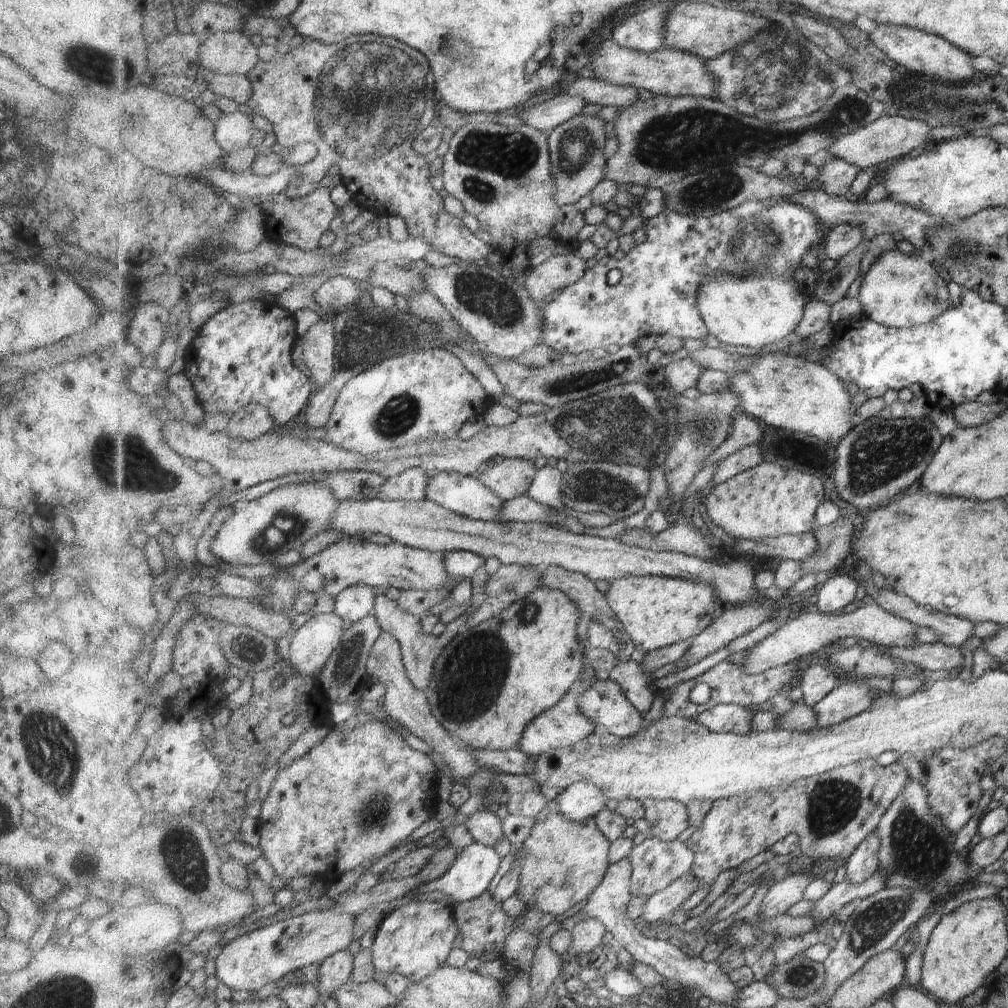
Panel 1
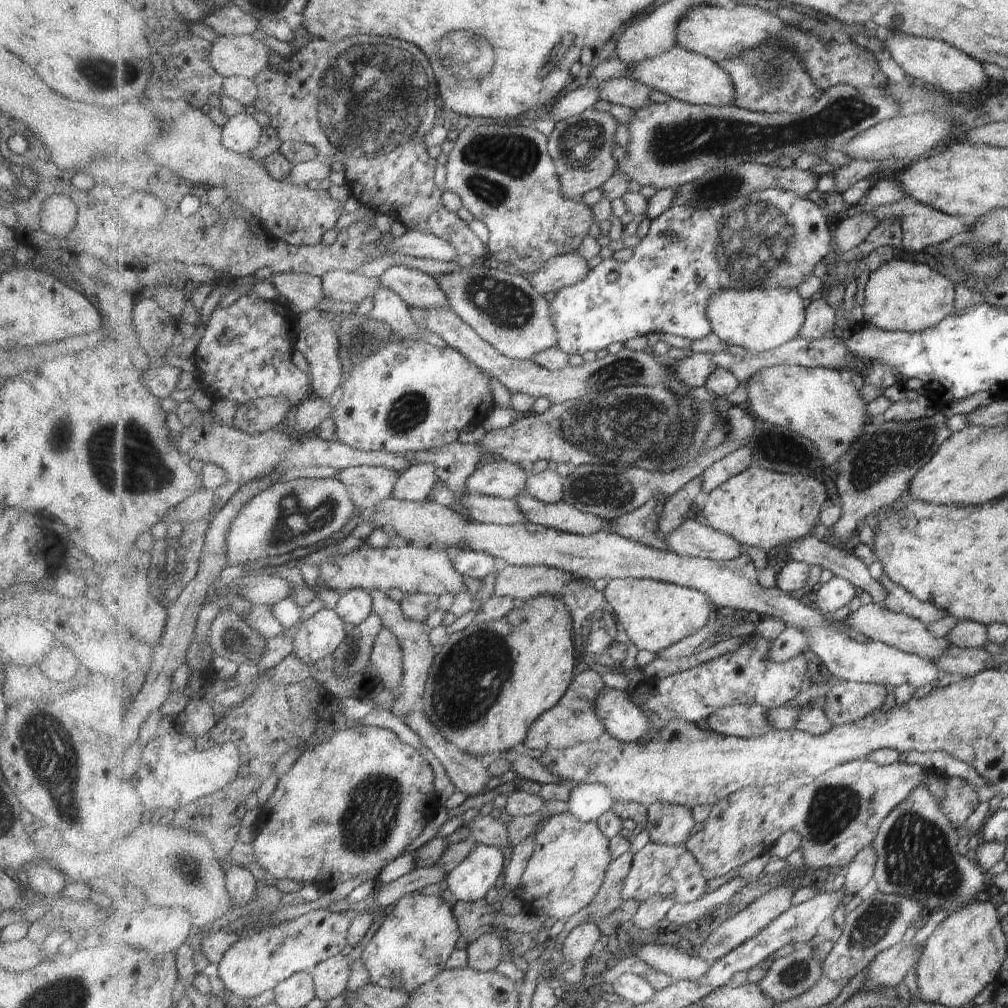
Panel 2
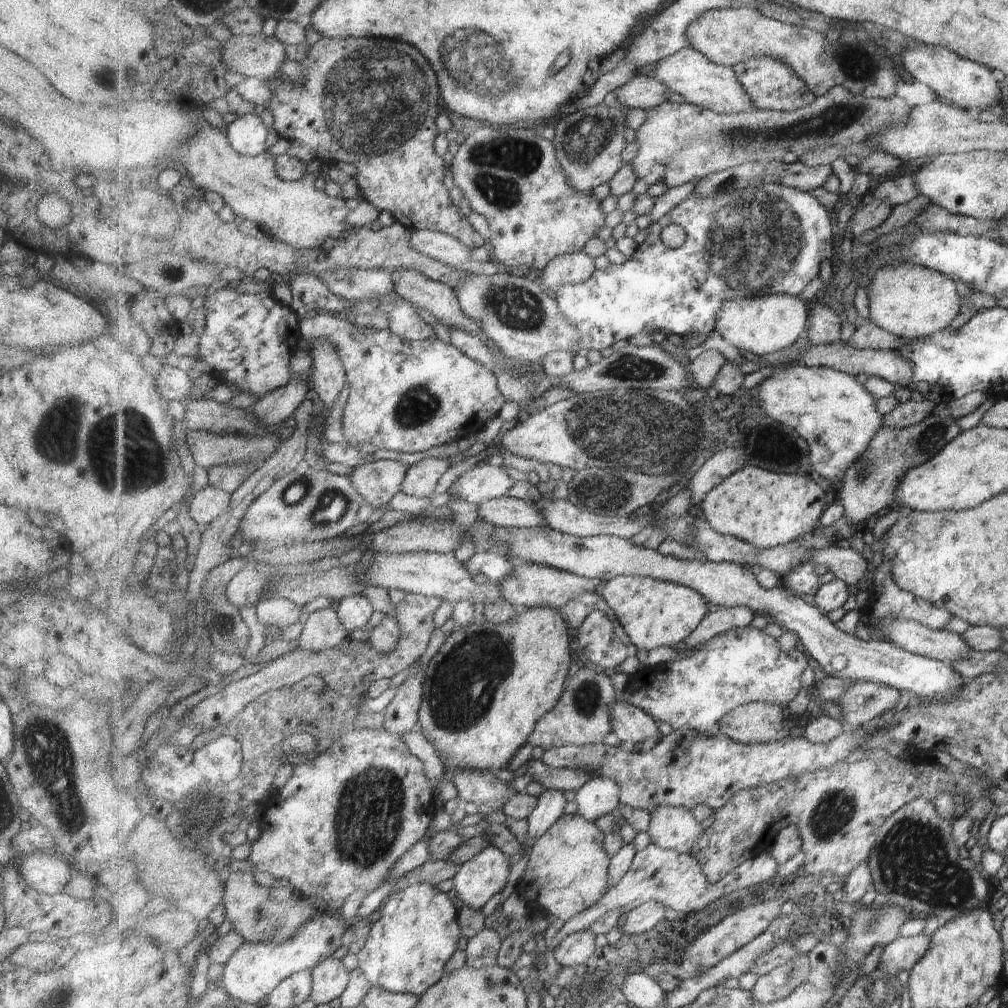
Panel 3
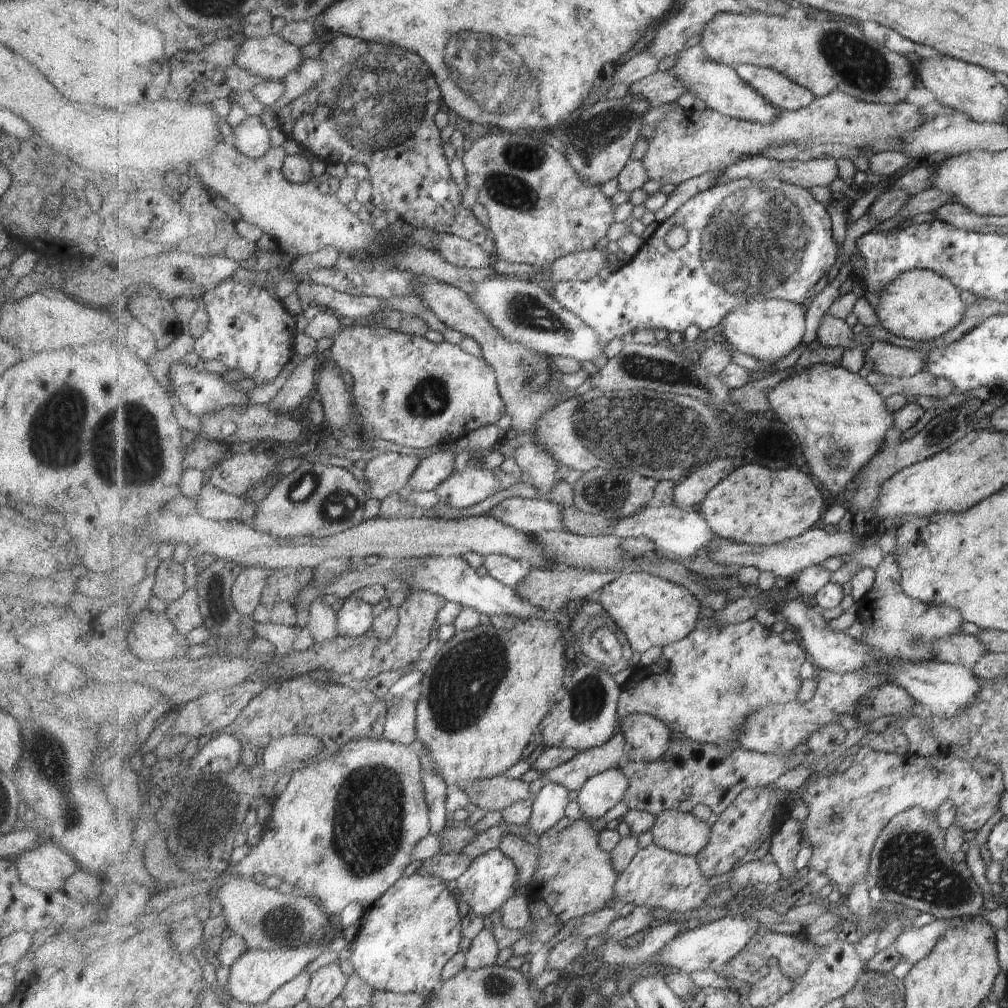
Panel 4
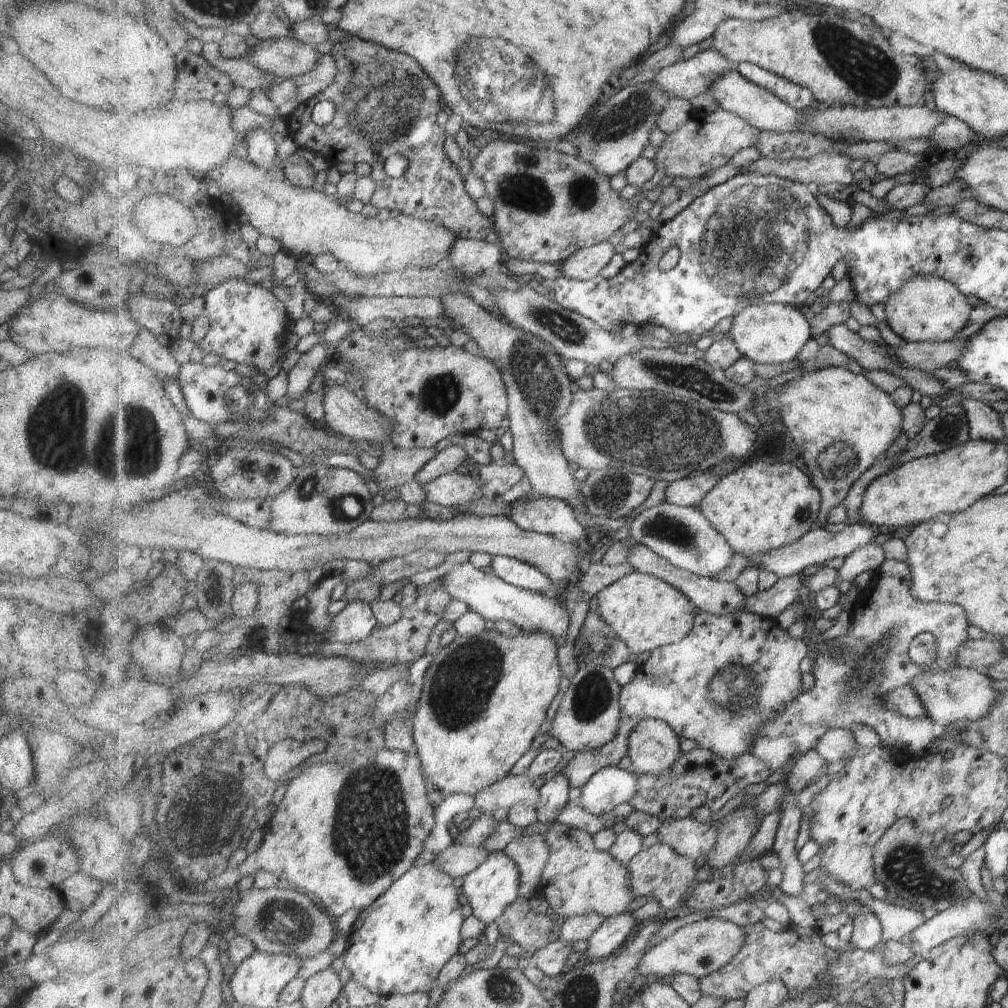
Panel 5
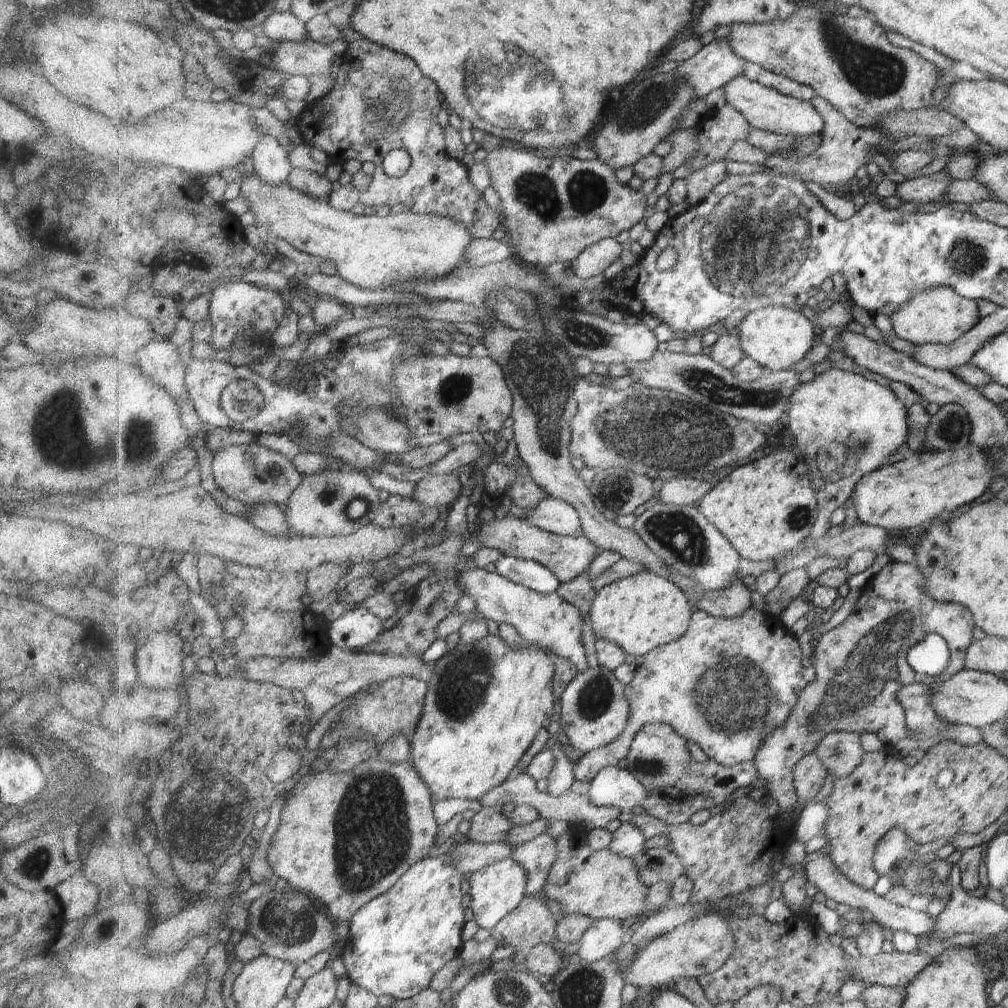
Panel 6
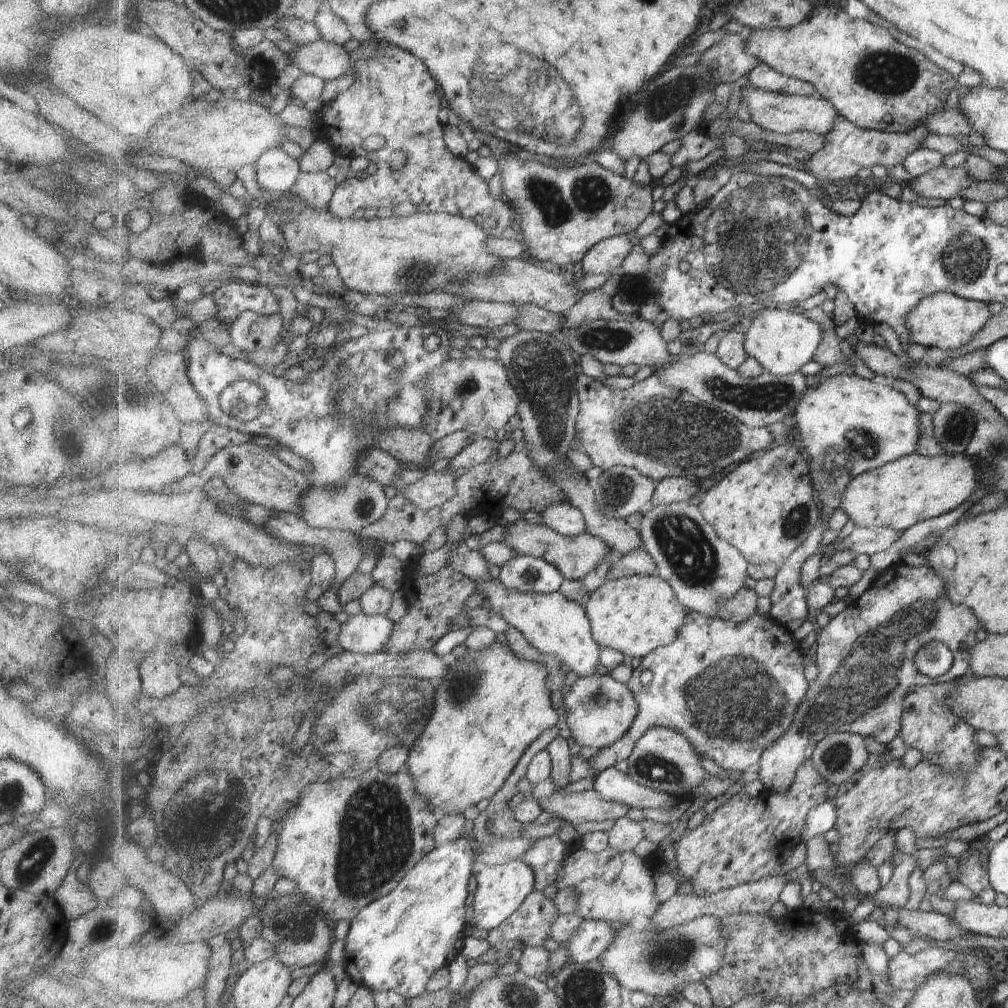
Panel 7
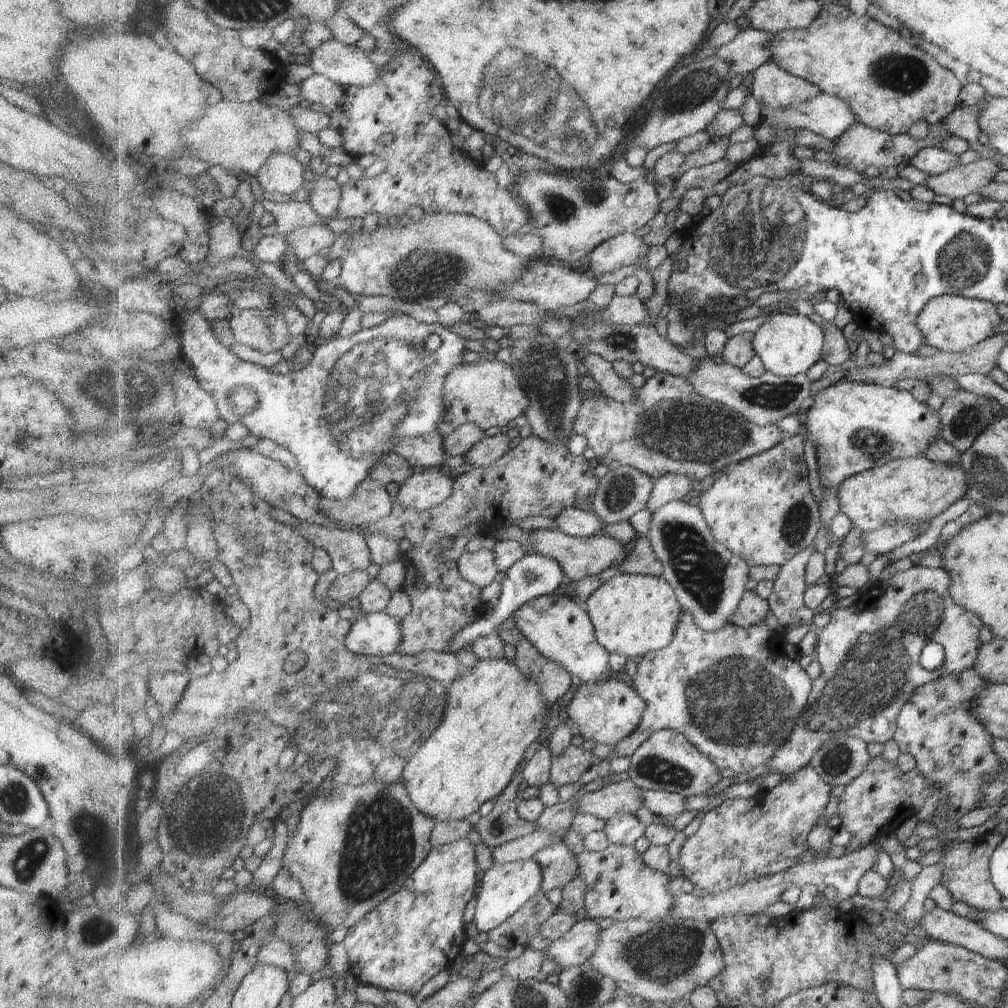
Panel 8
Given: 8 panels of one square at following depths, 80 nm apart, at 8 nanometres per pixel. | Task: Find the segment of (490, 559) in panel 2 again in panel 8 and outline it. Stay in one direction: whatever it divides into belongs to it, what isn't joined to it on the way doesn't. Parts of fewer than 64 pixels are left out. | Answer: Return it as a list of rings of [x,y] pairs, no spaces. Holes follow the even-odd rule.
[[[541,554],[523,555],[522,559],[518,560],[506,571],[503,581],[503,594],[501,594],[499,604],[493,607],[493,612],[481,621],[476,621],[471,624],[471,626],[467,626],[465,630],[457,632],[457,634],[453,636],[453,640],[449,642],[447,651],[449,653],[456,653],[461,651],[461,648],[465,648],[467,644],[474,642],[477,638],[497,633],[499,625],[507,622],[507,619],[511,621],[511,618],[515,616],[515,612],[517,612],[521,606],[525,606],[527,602],[531,602],[534,599],[557,592],[557,588],[563,584],[565,576],[567,576],[567,574],[565,574],[563,566],[558,564],[555,558],[542,556]]]

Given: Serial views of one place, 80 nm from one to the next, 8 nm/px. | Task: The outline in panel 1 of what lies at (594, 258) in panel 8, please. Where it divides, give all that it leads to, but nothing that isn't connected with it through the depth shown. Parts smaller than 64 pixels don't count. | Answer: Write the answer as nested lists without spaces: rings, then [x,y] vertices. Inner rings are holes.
[[[575,255],[552,256],[541,266],[537,266],[526,278],[525,286],[535,298],[535,302],[544,304],[551,292],[568,288],[584,278],[588,268],[586,261]]]

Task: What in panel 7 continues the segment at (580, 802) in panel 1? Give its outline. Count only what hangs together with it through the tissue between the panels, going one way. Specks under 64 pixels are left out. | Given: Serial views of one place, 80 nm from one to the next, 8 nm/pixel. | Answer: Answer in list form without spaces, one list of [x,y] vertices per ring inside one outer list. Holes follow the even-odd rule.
[[[609,768],[597,775],[594,790],[599,792],[603,800],[621,802],[629,808],[643,810],[672,810],[678,804],[678,798],[665,792],[658,792],[641,784],[637,784],[631,776],[619,772],[617,768]]]

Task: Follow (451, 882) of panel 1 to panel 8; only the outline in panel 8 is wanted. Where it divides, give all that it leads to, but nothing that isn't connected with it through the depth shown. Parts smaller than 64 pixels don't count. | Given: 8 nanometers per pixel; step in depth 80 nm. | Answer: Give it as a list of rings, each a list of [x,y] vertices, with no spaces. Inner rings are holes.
[[[534,859],[527,861],[516,861],[511,863],[496,863],[484,872],[481,887],[477,891],[478,903],[476,906],[476,914],[473,922],[479,932],[489,933],[504,924],[514,916],[531,898],[535,898],[537,894],[544,892],[545,874],[541,864],[537,864]]]

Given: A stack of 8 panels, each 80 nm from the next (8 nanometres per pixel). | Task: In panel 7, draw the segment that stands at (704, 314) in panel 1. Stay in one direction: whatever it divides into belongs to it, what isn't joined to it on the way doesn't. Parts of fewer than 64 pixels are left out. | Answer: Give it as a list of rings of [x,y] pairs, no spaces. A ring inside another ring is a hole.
[[[777,306],[774,310],[763,309],[746,332],[745,350],[749,357],[757,358],[766,371],[787,376],[799,372],[805,364],[813,361],[823,342],[823,331],[821,325],[797,308]]]

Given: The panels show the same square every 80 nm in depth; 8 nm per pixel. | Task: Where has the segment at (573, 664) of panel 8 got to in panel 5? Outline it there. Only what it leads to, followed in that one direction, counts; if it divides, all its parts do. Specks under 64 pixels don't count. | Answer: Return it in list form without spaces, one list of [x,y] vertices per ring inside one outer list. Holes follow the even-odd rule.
[[[467,561],[466,563],[456,564],[443,577],[439,578],[443,590],[453,599],[465,601],[471,611],[477,612],[484,619],[496,621],[511,621],[520,626],[523,631],[543,631],[548,632],[556,638],[556,642],[564,639],[569,630],[569,612],[566,606],[561,608],[561,599],[555,599],[547,594],[528,591],[527,589],[516,587],[501,580],[495,573],[481,572]]]

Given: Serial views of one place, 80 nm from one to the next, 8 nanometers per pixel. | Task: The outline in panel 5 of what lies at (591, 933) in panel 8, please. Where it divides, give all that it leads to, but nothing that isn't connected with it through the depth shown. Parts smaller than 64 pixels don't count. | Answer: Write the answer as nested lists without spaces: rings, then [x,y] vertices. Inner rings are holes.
[[[631,913],[605,917],[599,930],[593,932],[593,936],[587,940],[585,955],[591,963],[597,963],[607,956],[611,956],[619,946],[629,942],[628,937],[632,936],[631,932],[639,924],[642,922],[635,920]]]

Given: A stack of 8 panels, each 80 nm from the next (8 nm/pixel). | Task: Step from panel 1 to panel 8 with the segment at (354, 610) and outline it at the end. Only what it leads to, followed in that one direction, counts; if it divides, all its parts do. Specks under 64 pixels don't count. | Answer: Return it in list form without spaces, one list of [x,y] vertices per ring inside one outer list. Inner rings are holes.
[[[372,613],[352,625],[352,630],[345,638],[345,644],[354,654],[382,659],[399,650],[403,640],[401,621],[389,614]]]

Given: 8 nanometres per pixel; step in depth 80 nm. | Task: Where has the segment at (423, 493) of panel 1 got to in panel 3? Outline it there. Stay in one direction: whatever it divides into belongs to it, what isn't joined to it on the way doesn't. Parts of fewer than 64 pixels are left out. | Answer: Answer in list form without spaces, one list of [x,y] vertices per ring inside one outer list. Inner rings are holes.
[[[429,457],[409,466],[401,492],[419,498],[429,496],[437,490],[439,480],[447,472],[451,460]]]

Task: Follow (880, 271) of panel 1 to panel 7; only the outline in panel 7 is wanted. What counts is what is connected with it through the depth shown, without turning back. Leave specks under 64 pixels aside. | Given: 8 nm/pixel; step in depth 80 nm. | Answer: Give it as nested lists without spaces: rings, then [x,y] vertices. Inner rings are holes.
[[[936,292],[920,301],[905,315],[905,328],[909,330],[911,343],[939,350],[957,350],[969,342],[969,338],[981,330],[990,317],[987,304],[970,301],[950,292]]]

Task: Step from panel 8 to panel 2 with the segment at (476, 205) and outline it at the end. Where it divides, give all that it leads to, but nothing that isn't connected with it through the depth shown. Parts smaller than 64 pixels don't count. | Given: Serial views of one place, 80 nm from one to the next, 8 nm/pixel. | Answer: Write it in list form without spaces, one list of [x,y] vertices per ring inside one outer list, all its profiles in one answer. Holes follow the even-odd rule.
[[[385,36],[347,37],[342,41],[334,43],[330,43],[325,39],[313,38],[286,60],[286,69],[276,70],[275,68],[267,67],[262,73],[256,74],[253,78],[260,92],[254,104],[254,109],[267,114],[270,118],[271,126],[278,132],[277,138],[280,142],[291,140],[291,142],[312,144],[318,152],[318,160],[328,166],[330,164],[329,150],[331,150],[333,162],[340,162],[345,168],[346,184],[352,190],[353,196],[361,204],[369,207],[376,213],[389,214],[394,220],[399,219],[409,231],[421,231],[422,233],[433,234],[447,242],[451,242],[460,255],[468,254],[469,256],[475,256],[477,262],[487,262],[490,260],[488,245],[477,238],[475,232],[469,228],[469,223],[464,222],[459,218],[457,213],[449,212],[443,206],[443,191],[445,189],[437,188],[437,184],[435,184],[437,160],[431,158],[429,152],[427,152],[427,148],[423,146],[423,135],[425,135],[425,138],[429,138],[429,134],[433,134],[433,126],[437,126],[437,118],[442,118],[443,100],[439,84],[437,84],[437,74],[433,74],[433,64],[429,62],[429,58],[417,46],[413,46],[409,42],[395,40],[395,38],[385,38]]]

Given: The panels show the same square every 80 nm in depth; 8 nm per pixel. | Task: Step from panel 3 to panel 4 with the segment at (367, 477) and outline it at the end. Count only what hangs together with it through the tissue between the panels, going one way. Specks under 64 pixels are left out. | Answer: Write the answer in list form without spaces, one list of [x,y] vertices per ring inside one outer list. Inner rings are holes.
[[[391,451],[369,460],[363,475],[370,486],[371,498],[380,502],[408,487],[412,472],[415,472],[420,460],[415,456],[401,456]]]

